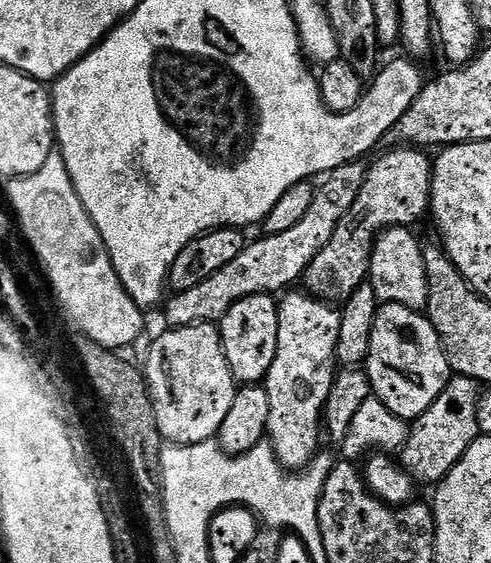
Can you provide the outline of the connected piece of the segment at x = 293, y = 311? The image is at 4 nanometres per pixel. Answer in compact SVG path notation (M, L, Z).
M290 290L277 301L278 333L276 358L268 370L266 389L266 436L275 458L287 470L298 470L307 465L320 451L318 435L323 435L323 404L327 402L336 375L338 339L340 338L341 311L325 300L315 300L305 291Z

